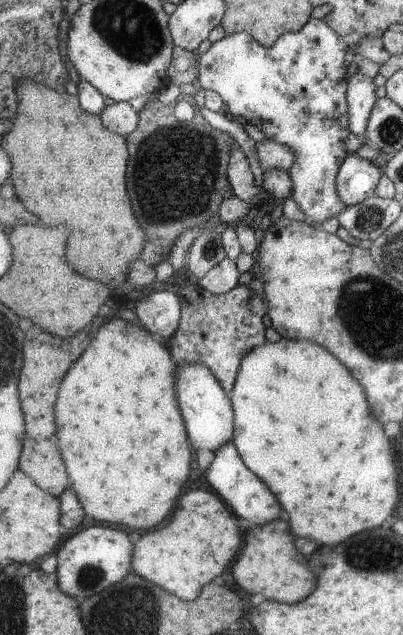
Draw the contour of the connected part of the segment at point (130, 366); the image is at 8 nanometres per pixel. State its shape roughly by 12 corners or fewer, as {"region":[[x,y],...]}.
{"region":[[116,317],[57,400],[94,522],[170,514],[192,445],[167,346]]}

